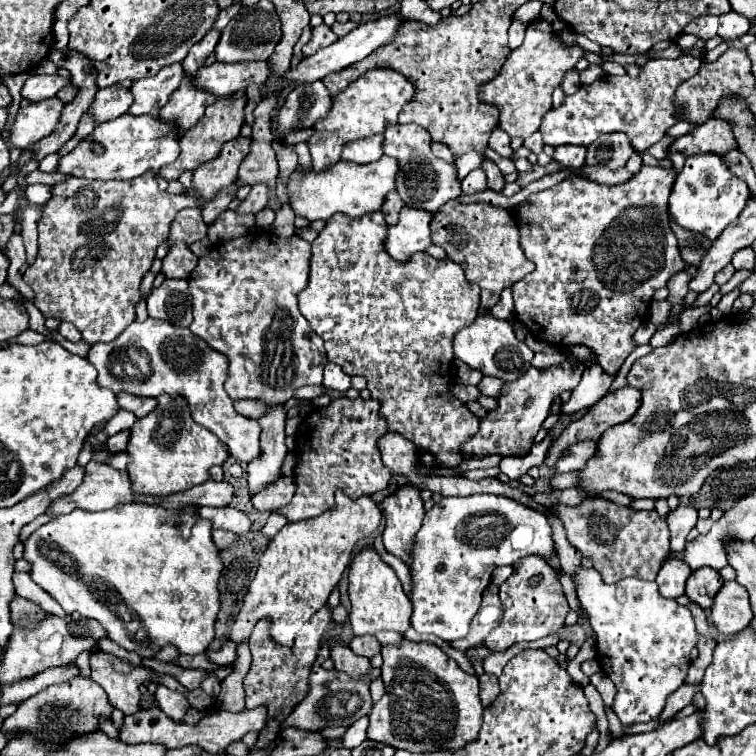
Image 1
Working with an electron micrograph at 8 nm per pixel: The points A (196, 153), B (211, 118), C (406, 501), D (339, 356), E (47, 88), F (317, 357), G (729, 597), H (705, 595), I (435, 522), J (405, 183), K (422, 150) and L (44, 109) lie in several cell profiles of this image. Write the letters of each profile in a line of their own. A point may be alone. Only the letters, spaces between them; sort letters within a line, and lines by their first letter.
A B
C
D
E
F
G
H
I
J K
L

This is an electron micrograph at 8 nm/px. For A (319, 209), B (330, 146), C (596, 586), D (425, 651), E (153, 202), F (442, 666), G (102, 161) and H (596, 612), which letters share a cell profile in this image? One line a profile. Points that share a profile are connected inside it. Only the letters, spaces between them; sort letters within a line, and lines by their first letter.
A
B
C H
D F
E
G

